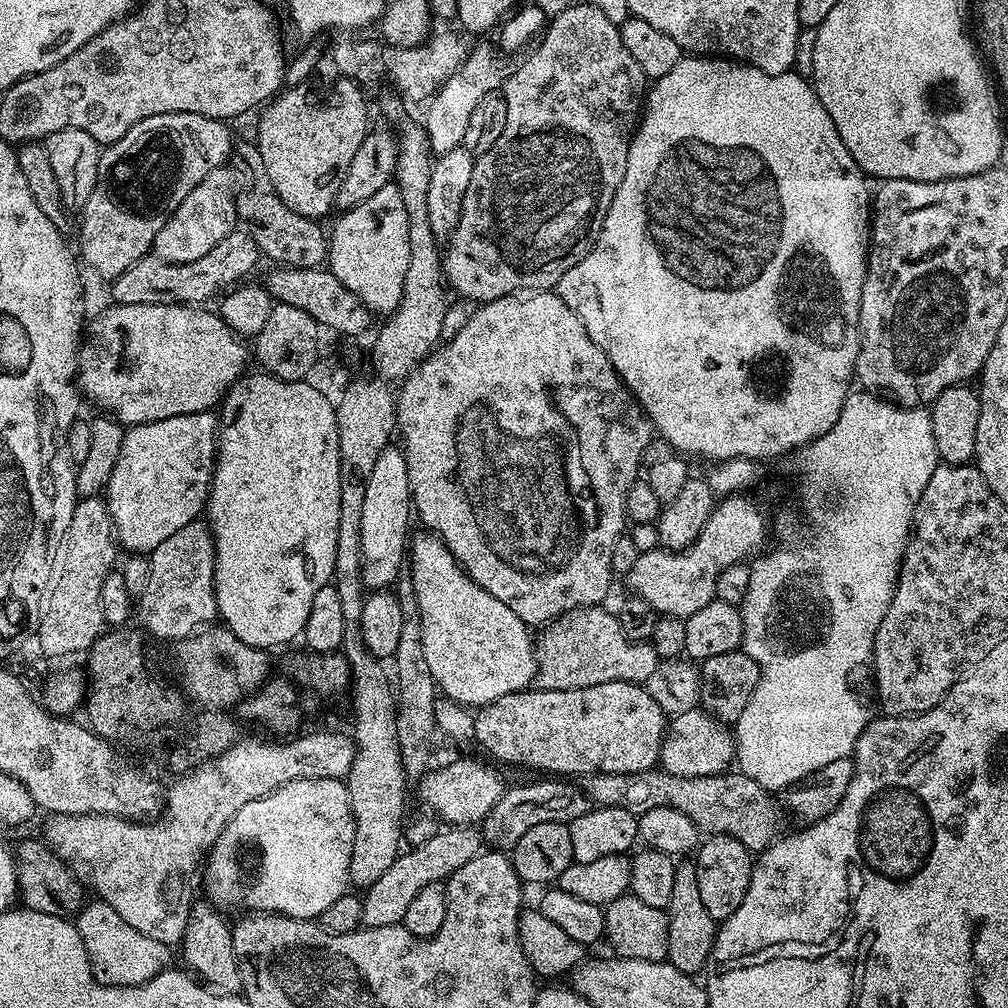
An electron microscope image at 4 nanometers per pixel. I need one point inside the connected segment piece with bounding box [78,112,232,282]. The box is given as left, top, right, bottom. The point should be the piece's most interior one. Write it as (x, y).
(143, 177)

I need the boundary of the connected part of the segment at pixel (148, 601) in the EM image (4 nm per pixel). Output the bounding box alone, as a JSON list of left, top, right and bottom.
[138,522,217,642]

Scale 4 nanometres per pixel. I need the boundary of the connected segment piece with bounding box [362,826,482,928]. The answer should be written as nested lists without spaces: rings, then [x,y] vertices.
[[[448,826],[438,830],[422,846],[401,851],[395,862],[363,893],[362,924],[365,928],[390,926],[403,921],[410,902],[422,891],[422,886],[447,881],[466,862],[479,856],[482,851],[482,832],[476,826]]]

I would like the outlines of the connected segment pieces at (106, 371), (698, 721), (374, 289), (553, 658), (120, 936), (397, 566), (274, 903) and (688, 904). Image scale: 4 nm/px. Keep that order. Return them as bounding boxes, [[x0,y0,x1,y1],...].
[[78,303,250,426],[658,707,736,778],[327,182,410,312],[534,606,658,690],[75,902,164,984],[360,446,413,590],[206,778,356,920],[666,863,718,977]]

